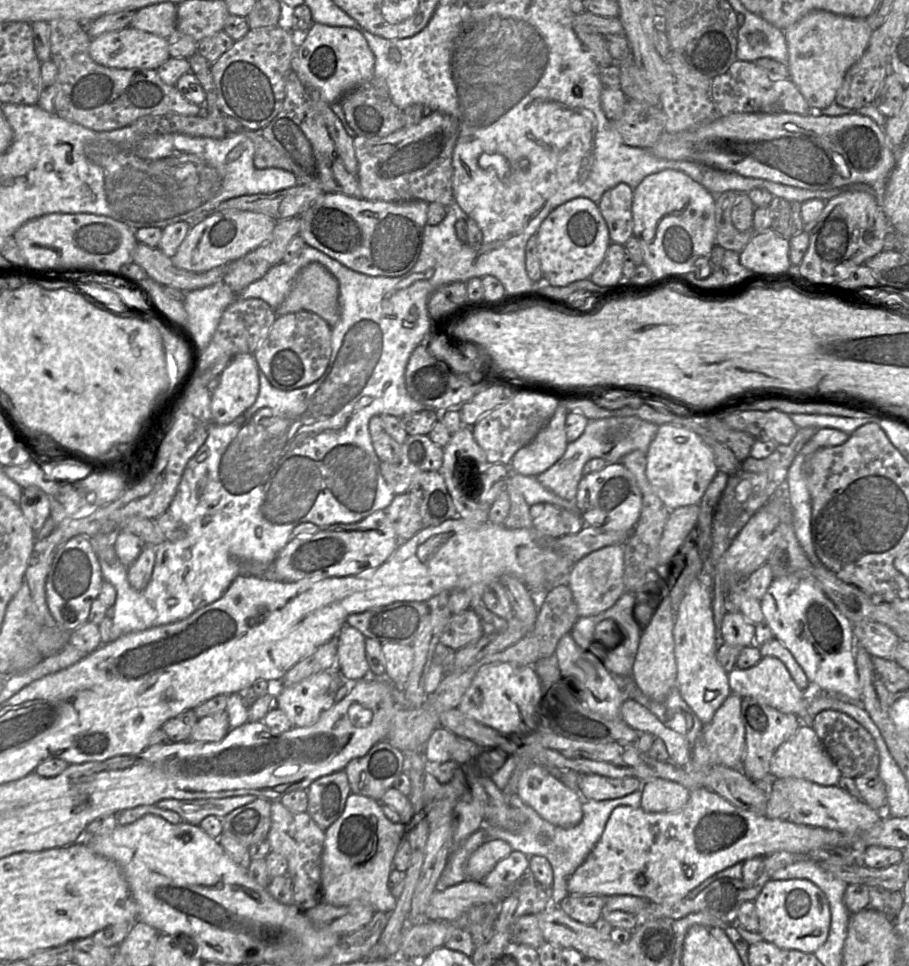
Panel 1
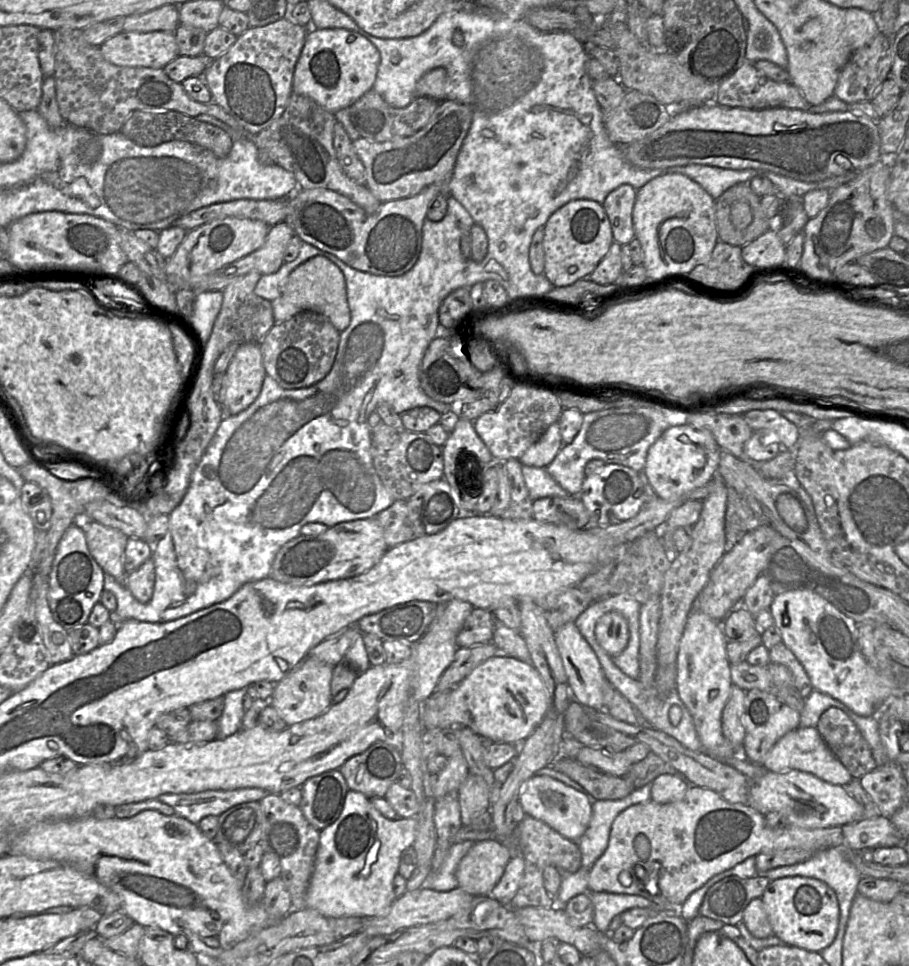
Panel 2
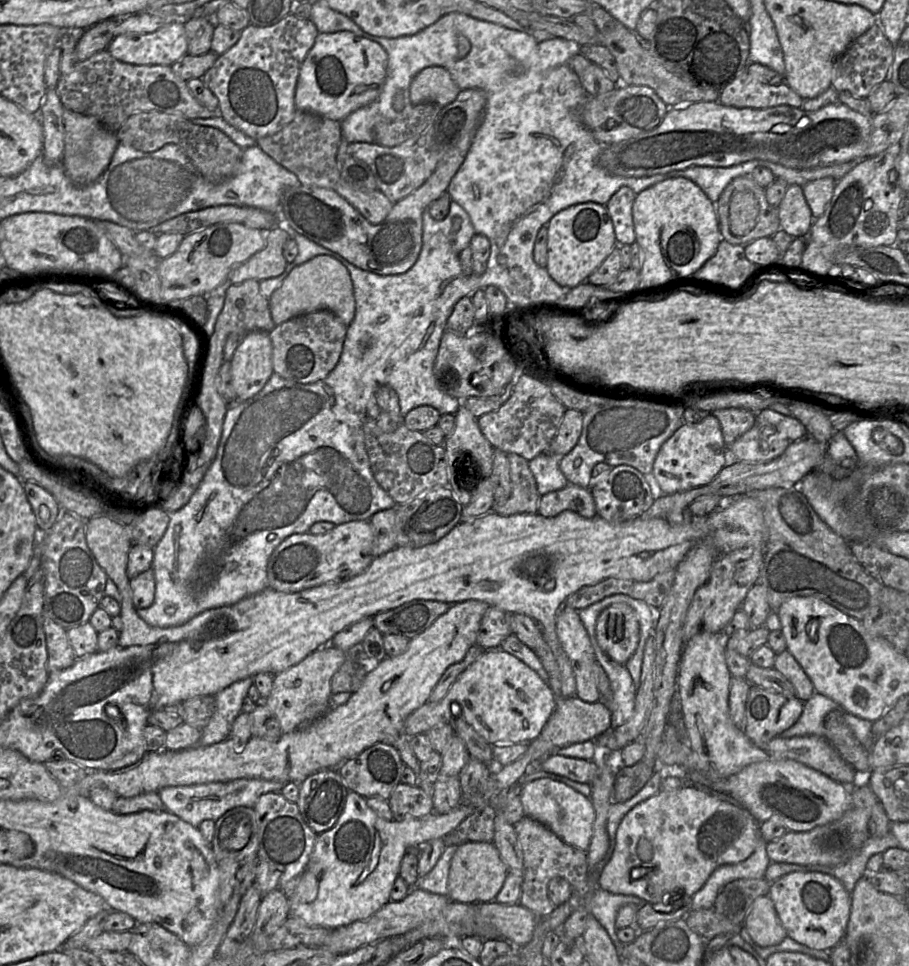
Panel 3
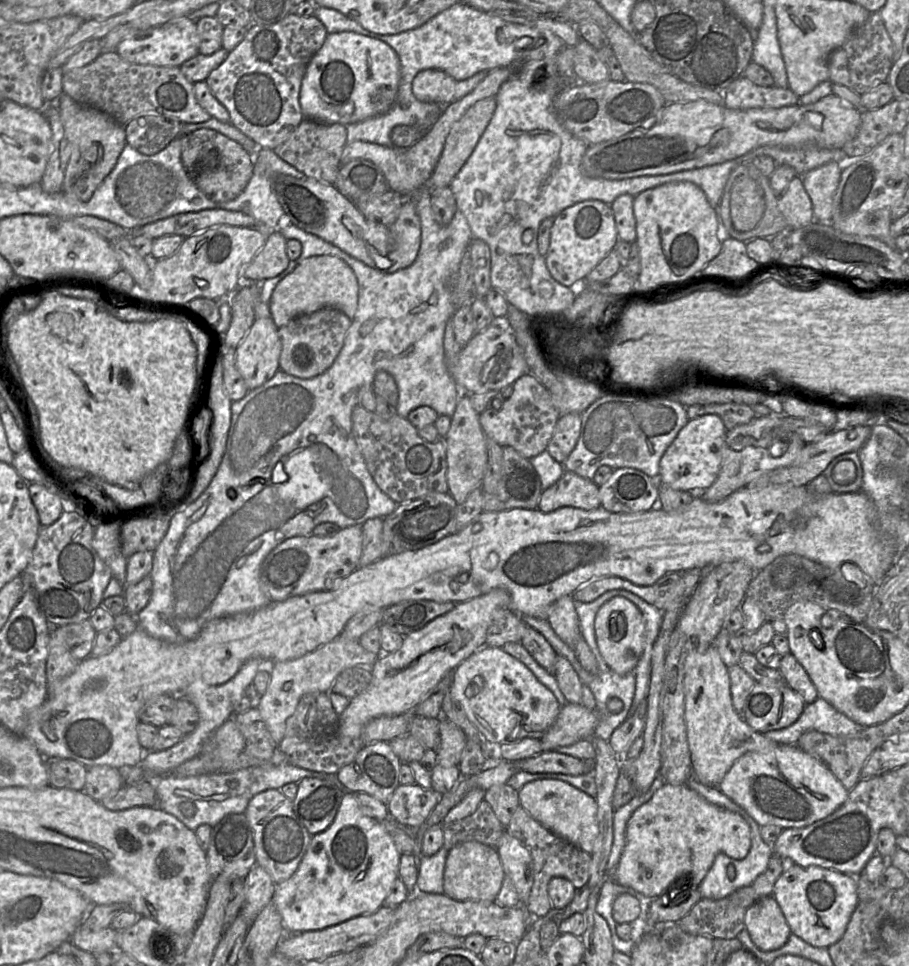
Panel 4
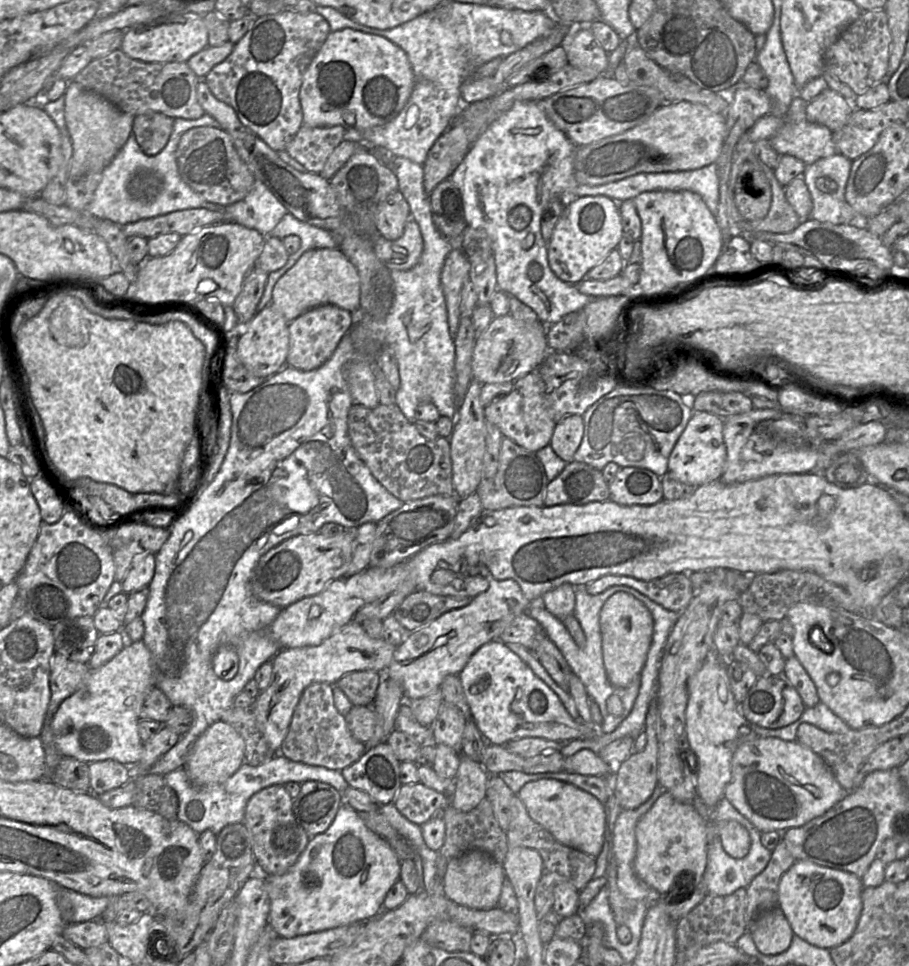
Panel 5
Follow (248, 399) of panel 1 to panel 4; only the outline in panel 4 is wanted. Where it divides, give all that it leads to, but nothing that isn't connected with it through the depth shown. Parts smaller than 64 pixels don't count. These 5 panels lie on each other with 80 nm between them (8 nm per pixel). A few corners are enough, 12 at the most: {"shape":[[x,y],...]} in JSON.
{"shape":[[256,318],[236,347],[249,391],[280,370],[279,327]]}

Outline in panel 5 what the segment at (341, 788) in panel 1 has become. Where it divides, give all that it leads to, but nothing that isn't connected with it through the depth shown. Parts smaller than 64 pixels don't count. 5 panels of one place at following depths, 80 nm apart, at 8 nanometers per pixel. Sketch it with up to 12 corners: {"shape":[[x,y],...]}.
{"shape":[[306,781],[293,800],[298,824],[313,837],[329,828],[342,794]]}

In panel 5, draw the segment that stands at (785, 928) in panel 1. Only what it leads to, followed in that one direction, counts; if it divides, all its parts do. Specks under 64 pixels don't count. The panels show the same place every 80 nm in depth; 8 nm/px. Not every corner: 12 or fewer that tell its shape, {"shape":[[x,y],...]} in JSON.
{"shape":[[799,860],[777,906],[793,935],[830,950],[853,935],[855,874]]}

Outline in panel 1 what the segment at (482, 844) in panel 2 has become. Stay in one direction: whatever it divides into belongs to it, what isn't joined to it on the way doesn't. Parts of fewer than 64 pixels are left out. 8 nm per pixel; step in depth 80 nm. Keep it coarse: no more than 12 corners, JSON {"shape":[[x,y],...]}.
{"shape":[[487,840],[470,856],[468,878],[482,881],[512,852],[503,840]]}

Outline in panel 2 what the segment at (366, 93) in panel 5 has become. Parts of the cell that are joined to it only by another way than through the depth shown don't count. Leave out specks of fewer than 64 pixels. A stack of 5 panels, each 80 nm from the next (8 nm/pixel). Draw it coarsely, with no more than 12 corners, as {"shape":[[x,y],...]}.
{"shape":[[307,28],[292,91],[331,113],[373,89],[379,50]]}

